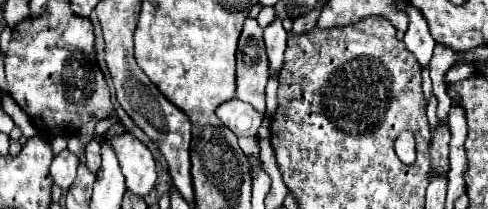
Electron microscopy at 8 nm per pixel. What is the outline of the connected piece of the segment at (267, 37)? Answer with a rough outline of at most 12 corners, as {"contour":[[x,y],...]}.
{"contour":[[279,18],[265,28],[269,76],[283,68],[287,32]]}

